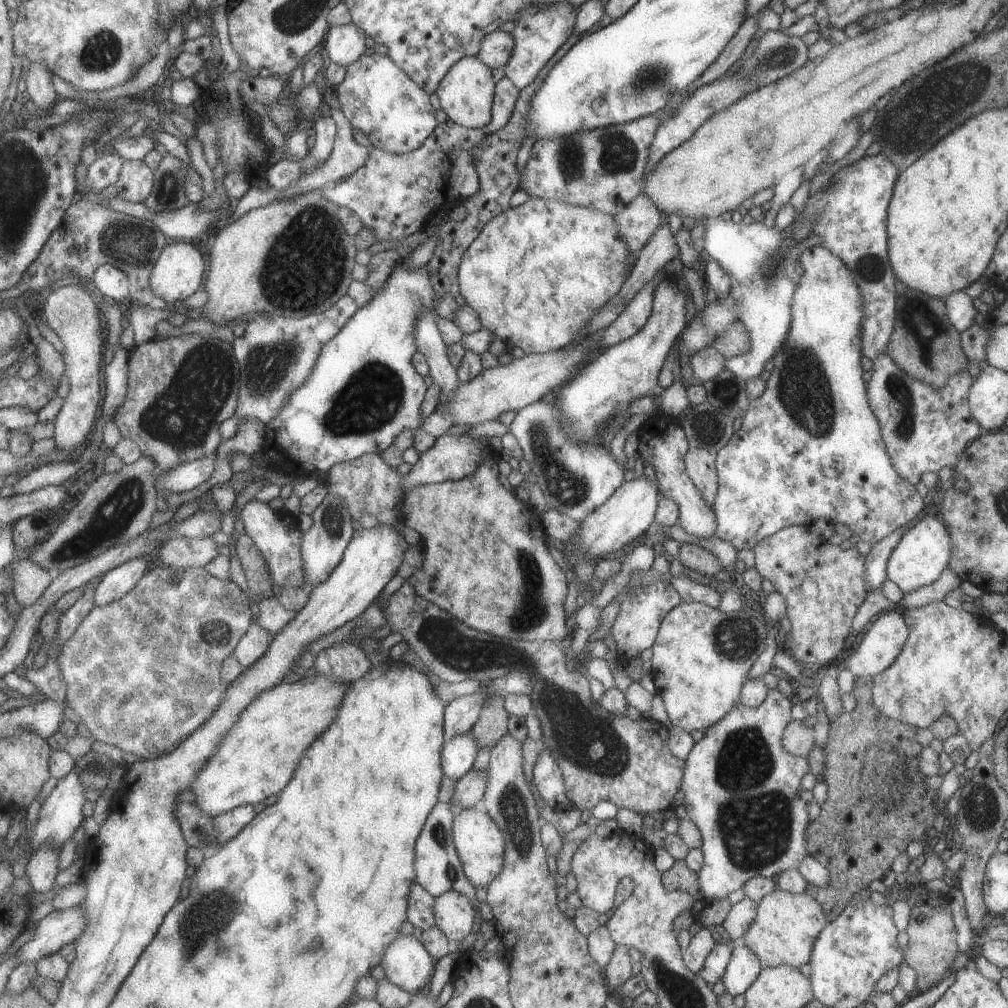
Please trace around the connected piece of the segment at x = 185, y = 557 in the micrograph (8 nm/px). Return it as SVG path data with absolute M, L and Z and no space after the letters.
M179 537L163 545L159 558L170 567L204 567L217 556L217 545L210 537L192 539Z

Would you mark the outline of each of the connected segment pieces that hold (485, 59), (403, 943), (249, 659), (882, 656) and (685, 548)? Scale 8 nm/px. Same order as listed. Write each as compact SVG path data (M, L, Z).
M499 29L486 34L480 42L476 57L490 69L505 66L514 48L514 38L511 33Z
M399 934L385 947L380 966L391 984L411 994L427 989L435 962L420 940Z
M256 622L249 626L248 632L240 638L231 656L237 659L242 668L251 666L269 646L270 632L261 628Z
M901 610L896 612L886 612L875 617L873 621L864 629L864 636L859 646L855 646L852 651L844 655L845 666L855 677L864 677L879 674L885 670L901 652L905 639L908 637L909 629L905 624Z
M682 543L679 545L676 556L682 566L689 570L695 570L695 572L705 574L710 578L722 576L723 569L717 562L717 557L701 546L694 543Z

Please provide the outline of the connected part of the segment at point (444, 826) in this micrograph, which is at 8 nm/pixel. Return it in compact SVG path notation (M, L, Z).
M437 801L429 811L421 832L414 844L414 873L415 882L421 885L431 896L439 896L445 891L454 890L474 900L475 888L463 872L452 837L452 818L454 810L449 802Z

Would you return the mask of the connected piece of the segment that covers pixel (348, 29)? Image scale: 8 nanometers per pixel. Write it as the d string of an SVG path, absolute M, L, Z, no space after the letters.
M353 24L328 27L321 51L324 58L342 67L355 62L365 50L365 36L359 27Z

